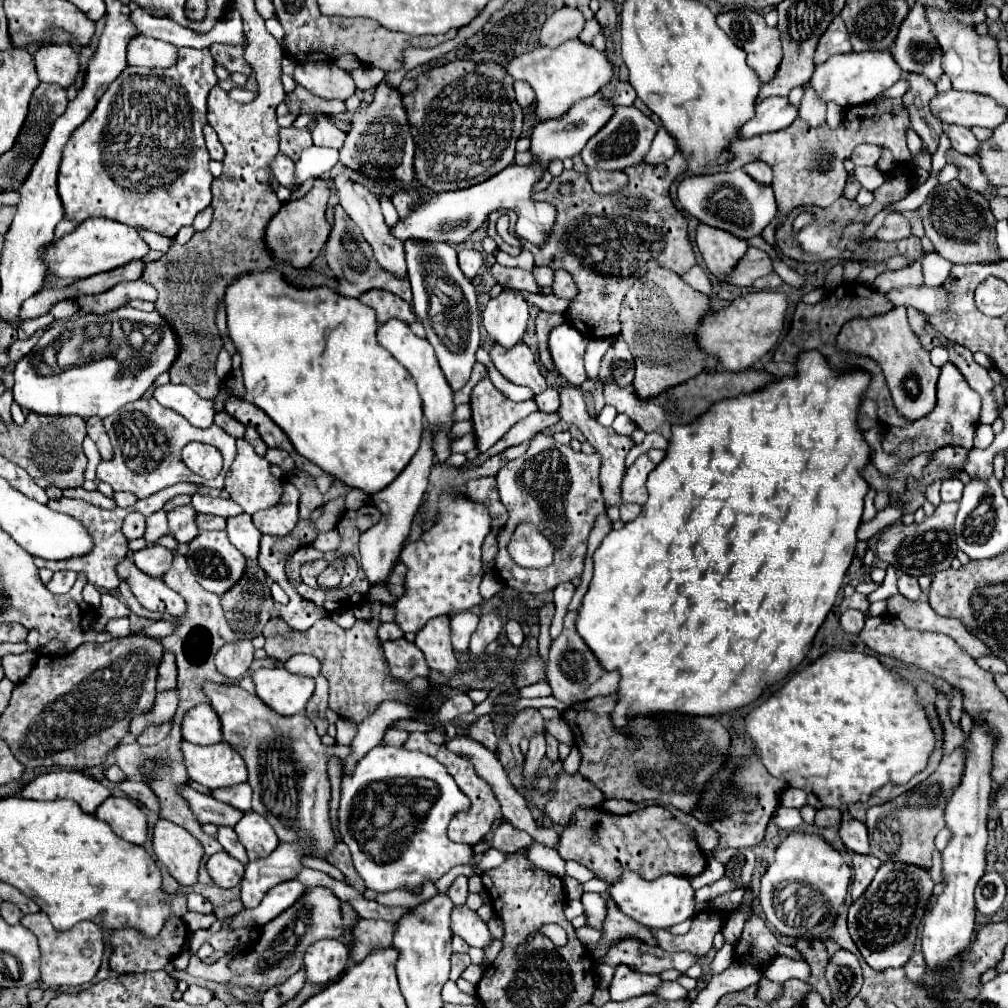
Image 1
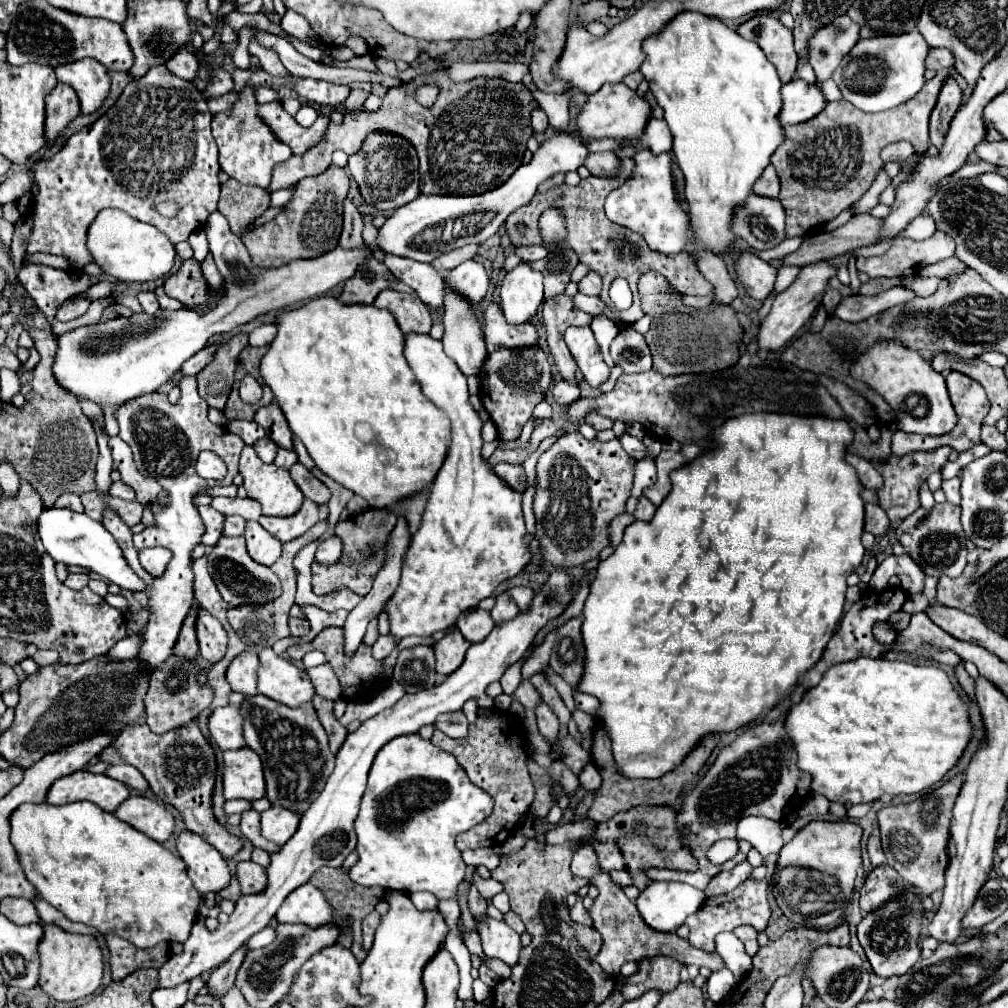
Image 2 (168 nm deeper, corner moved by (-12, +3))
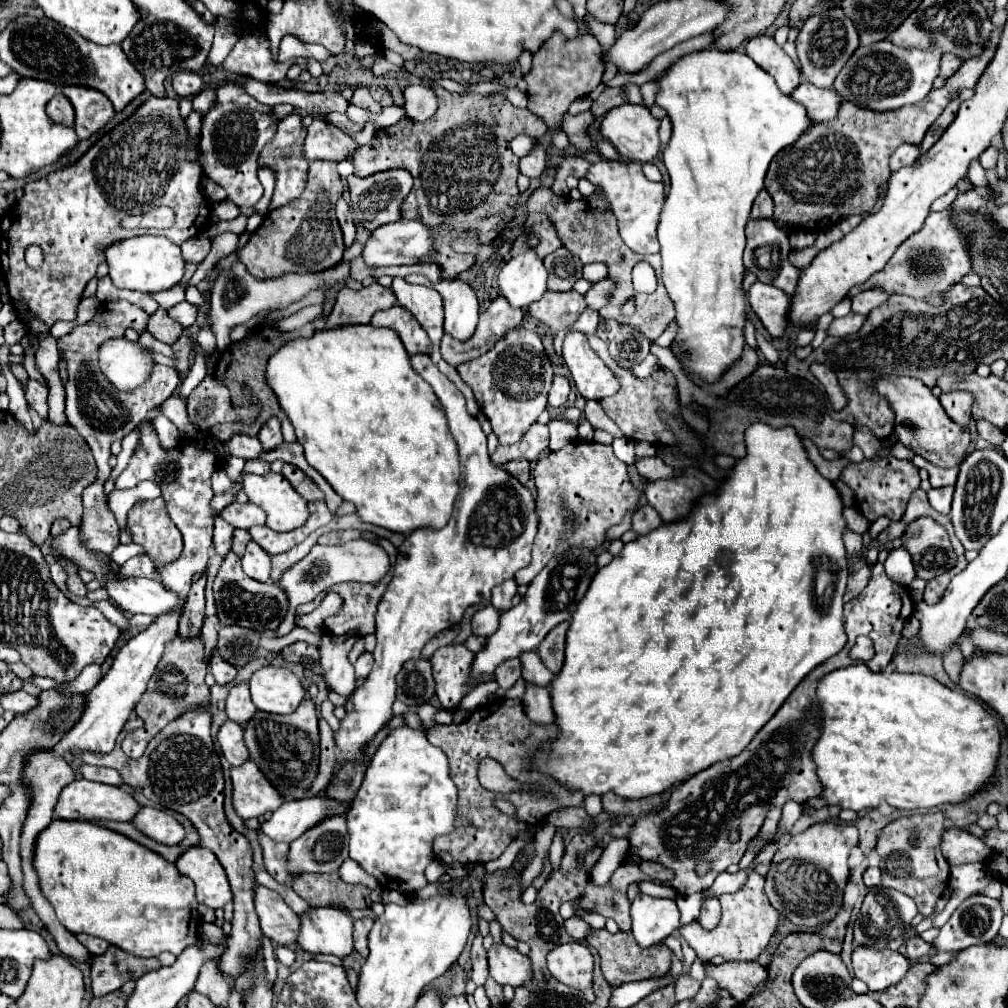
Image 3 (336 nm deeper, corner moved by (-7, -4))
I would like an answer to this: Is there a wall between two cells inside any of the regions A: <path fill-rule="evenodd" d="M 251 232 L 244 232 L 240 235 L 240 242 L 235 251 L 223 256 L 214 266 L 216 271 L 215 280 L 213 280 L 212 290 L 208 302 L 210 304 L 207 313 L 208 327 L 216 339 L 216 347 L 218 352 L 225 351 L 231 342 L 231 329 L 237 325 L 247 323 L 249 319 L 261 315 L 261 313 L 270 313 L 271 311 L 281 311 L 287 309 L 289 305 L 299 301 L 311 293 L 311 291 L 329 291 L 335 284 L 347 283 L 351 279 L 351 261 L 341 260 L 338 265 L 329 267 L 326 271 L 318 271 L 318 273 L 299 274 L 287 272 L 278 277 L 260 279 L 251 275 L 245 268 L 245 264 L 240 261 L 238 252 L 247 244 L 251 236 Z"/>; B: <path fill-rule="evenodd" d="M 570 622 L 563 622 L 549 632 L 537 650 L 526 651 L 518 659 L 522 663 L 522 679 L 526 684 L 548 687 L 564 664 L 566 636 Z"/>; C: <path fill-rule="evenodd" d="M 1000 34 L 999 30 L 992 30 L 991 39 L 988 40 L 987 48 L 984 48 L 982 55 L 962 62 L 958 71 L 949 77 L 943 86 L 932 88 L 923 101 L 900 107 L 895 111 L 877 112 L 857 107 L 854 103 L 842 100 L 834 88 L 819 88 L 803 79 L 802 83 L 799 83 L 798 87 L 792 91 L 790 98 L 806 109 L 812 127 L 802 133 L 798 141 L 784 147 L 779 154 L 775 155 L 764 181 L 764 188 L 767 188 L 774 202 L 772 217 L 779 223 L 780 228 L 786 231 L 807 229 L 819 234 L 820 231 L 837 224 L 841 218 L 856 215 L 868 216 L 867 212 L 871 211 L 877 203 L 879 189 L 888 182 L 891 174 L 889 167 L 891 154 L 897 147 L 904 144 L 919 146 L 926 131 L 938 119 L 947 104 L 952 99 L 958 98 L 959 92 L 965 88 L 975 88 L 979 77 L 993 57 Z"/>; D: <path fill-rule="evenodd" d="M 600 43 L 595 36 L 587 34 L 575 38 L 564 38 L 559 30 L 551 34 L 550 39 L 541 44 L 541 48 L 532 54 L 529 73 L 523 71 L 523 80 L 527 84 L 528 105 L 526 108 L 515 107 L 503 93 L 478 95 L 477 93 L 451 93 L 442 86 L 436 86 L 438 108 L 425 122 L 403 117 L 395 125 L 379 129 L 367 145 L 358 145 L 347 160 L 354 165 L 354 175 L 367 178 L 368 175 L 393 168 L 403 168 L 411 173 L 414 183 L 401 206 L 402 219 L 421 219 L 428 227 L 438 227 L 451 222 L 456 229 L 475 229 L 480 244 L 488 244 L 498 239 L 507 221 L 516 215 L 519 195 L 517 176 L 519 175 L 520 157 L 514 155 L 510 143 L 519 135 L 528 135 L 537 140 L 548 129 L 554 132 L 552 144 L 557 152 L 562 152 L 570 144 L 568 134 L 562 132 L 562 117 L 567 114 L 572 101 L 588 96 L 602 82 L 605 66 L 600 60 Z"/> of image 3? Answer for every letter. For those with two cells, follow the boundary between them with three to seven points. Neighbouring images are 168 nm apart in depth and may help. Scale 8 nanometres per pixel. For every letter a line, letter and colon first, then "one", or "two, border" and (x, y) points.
A: one
B: two, border (536, 650), (540, 661), (553, 676)
C: two, border (842, 100), (838, 105), (837, 113), (832, 119), (818, 122), (812, 126)
D: two, border (526, 108), (541, 117), (548, 128)

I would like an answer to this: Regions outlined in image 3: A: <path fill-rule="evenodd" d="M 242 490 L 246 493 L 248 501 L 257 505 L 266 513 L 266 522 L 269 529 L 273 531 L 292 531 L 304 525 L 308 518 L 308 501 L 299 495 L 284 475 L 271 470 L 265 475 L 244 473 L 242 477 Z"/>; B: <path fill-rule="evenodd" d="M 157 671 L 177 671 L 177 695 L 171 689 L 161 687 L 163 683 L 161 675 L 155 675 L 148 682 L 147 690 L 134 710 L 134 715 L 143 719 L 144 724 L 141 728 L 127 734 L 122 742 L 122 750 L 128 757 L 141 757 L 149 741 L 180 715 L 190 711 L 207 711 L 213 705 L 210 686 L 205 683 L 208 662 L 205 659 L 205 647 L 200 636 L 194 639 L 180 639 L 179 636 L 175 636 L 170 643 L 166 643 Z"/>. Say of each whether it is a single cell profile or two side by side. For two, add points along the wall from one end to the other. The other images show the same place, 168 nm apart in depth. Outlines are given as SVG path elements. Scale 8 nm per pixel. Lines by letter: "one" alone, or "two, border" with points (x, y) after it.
A: one
B: one

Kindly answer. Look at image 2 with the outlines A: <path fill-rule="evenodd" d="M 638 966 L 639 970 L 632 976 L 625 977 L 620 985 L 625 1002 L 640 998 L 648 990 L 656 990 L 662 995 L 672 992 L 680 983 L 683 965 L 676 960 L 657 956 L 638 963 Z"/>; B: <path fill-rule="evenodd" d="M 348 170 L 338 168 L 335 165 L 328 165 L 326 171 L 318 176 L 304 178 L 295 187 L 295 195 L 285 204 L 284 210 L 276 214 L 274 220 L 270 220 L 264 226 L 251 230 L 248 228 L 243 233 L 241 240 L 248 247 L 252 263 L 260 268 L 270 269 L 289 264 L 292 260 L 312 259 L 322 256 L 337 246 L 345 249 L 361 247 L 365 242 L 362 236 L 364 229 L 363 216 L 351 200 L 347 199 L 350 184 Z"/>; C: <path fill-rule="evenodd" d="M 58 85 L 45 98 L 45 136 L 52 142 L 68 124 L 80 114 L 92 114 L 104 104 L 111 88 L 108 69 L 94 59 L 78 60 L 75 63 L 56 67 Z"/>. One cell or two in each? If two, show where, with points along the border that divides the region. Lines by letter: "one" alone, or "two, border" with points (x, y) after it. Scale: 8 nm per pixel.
A: one
B: two, border (346, 198), (342, 202), (342, 229), (338, 240), (339, 245)
C: two, border (59, 83), (67, 83), (73, 89), (81, 112)

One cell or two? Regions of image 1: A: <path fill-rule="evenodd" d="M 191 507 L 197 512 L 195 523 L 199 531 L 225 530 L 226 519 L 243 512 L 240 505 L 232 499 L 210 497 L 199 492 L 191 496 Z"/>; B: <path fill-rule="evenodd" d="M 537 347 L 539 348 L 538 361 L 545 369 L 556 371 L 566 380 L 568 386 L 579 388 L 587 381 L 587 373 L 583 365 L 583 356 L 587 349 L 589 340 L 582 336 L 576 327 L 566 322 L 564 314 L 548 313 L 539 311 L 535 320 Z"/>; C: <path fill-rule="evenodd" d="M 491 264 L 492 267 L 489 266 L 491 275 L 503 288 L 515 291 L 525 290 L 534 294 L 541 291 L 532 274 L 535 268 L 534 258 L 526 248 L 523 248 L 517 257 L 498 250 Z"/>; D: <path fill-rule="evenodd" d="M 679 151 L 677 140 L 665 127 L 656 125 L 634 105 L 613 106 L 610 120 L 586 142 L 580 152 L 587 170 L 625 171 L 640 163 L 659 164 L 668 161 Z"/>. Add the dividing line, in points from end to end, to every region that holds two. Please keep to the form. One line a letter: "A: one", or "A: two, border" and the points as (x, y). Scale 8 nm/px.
A: two, border (197, 514), (199, 512), (215, 514), (225, 519)
B: two, border (565, 322), (557, 324), (548, 333), (547, 349), (555, 370)
C: two, border (493, 261), (508, 267), (516, 267), (531, 272)
D: two, border (659, 127), (653, 136), (649, 151), (644, 157), (645, 161)

